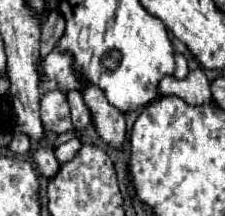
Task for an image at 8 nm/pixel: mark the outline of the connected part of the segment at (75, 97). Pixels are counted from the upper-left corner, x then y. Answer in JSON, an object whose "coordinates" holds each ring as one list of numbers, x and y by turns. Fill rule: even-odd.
{"coordinates":[[72,89,72,91,66,93,66,97,68,97,68,103,70,103,74,127,76,127,76,129,80,129,80,127,90,127,90,123,92,123,92,121,90,121,90,113,88,113,84,101,82,101,80,91]]}

